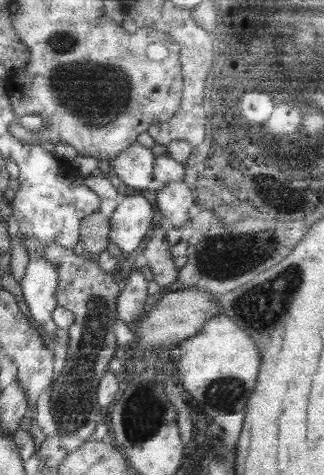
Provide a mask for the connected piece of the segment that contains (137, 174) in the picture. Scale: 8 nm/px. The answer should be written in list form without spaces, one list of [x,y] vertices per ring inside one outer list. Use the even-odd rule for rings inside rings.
[[[137,142],[112,161],[111,166],[126,185],[140,190],[149,190],[154,182],[157,158],[152,148]]]

